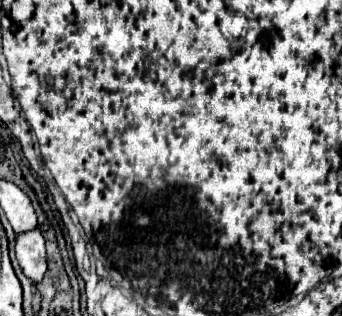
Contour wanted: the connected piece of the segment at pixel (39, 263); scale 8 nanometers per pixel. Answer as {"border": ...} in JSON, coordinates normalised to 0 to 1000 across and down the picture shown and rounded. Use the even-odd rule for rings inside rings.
{"border":[[[99,722],[99,734],[70,734],[70,747],[47,747],[47,816],[88,886],[123,886],[135,861],[135,791],[111,722]]]}

